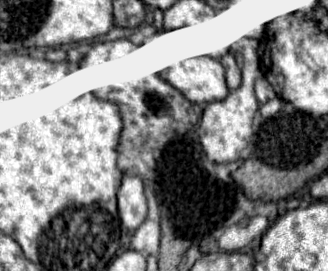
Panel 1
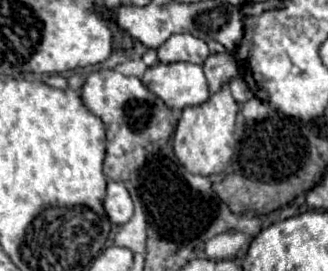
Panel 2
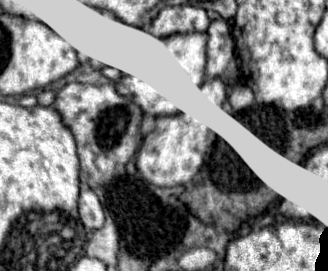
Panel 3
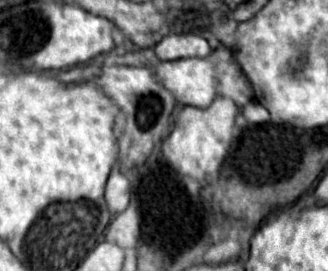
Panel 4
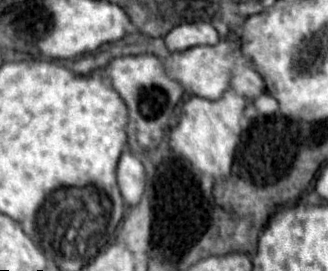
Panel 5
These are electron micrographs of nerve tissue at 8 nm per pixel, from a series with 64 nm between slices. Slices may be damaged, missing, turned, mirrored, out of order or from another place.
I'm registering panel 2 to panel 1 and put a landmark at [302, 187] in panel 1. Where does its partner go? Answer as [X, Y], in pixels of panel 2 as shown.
[292, 199]

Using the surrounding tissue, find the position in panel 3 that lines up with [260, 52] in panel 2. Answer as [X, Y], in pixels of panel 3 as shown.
[254, 29]

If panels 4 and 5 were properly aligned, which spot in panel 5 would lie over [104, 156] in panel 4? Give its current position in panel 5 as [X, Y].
[112, 141]

